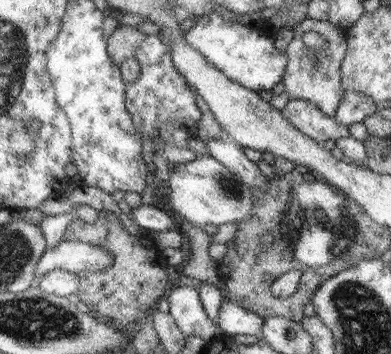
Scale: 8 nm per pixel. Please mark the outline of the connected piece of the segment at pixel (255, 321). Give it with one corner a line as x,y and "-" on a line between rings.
228,298
220,305
218,324
220,333
231,338
236,335
256,335
259,337
263,319
256,313
236,305
235,301

